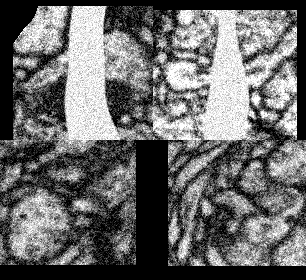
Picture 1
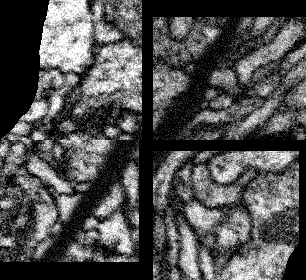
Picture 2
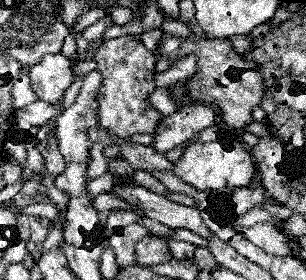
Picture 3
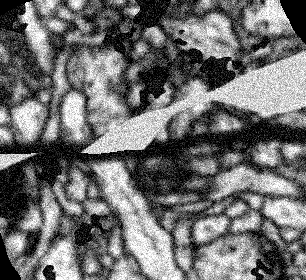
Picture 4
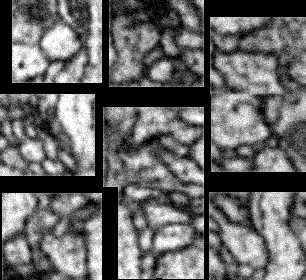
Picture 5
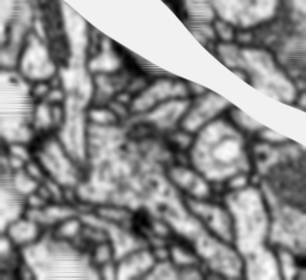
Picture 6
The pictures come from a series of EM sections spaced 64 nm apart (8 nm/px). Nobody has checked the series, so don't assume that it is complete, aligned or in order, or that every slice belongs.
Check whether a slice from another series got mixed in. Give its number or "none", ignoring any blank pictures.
none

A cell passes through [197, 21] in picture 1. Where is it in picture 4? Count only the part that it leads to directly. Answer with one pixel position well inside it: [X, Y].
[100, 72]

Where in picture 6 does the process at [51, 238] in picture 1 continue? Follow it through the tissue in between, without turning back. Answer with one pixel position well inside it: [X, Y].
[221, 150]

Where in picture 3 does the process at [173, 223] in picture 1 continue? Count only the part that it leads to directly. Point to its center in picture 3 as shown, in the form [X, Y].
[100, 165]

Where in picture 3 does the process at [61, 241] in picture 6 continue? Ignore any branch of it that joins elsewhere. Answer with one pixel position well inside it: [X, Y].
[58, 278]

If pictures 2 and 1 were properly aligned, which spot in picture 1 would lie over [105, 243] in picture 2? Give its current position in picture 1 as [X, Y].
[278, 137]

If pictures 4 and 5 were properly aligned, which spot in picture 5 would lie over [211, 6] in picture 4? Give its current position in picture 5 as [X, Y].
[258, 46]

